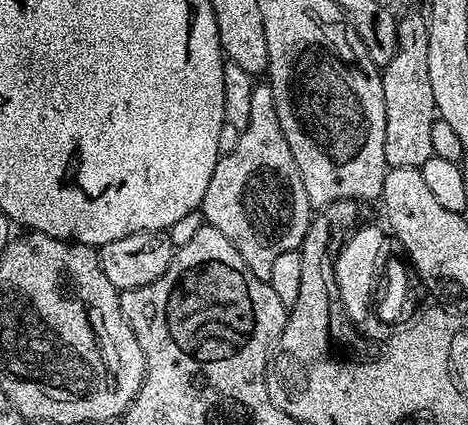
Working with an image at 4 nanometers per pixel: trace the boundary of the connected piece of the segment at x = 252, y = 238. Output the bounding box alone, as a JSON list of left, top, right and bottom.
[200,85,312,279]

